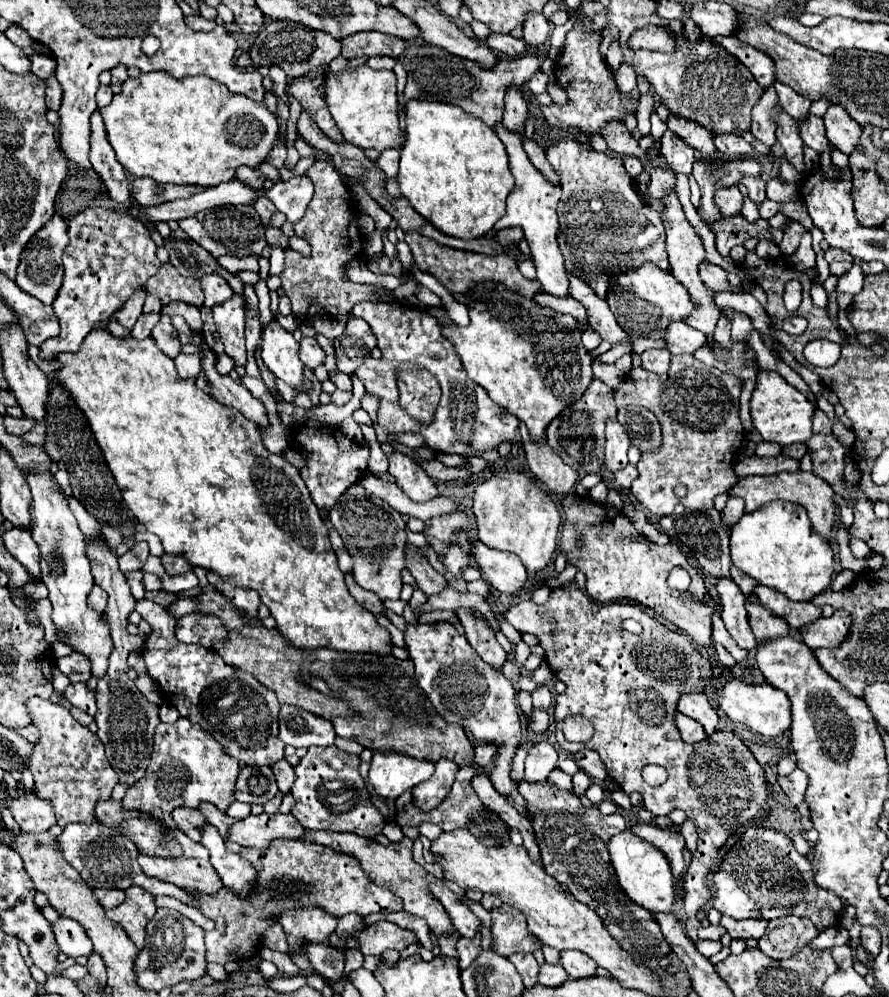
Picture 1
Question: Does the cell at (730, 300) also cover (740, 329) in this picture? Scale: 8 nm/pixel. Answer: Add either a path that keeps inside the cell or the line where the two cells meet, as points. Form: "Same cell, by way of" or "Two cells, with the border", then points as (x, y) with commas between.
Two cells, with the border (723, 312), (726, 311), (726, 309), (729, 309), (730, 311), (746, 314), (753, 321), (756, 330)

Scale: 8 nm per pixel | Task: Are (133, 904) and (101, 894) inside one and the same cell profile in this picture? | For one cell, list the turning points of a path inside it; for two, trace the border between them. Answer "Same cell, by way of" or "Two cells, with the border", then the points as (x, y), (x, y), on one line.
Two cells, with the border (105, 911), (111, 908), (115, 908), (115, 906), (118, 906), (119, 904), (122, 904), (123, 900), (125, 900), (125, 891)

